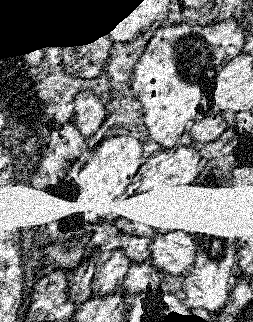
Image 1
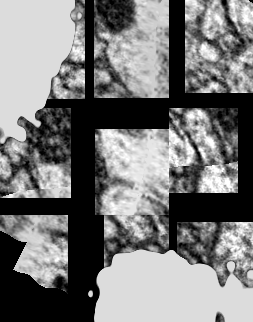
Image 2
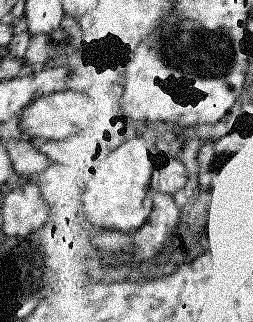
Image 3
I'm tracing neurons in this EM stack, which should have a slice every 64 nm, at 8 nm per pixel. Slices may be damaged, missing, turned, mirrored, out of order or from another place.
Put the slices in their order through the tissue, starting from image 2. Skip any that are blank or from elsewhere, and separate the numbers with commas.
2, 1, 3

